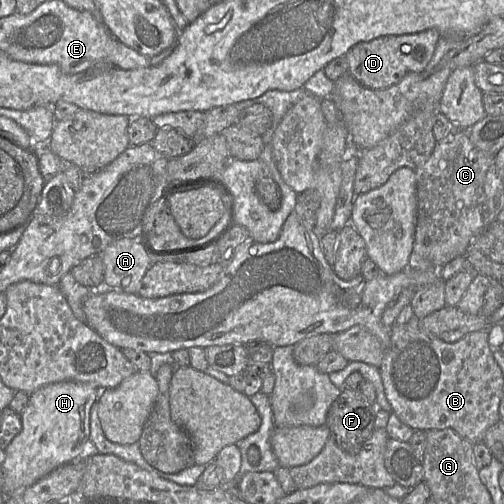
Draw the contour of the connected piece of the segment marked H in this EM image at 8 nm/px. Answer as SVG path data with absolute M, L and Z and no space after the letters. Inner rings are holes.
M73 381L51 383L29 395L27 406L21 413L22 430L3 451L3 490L6 498L19 495L58 467L78 459L90 450L90 411L96 400L98 388Z

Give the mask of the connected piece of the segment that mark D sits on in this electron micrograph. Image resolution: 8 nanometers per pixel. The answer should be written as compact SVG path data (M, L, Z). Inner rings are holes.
M428 29L413 34L382 36L370 42L359 43L345 55L348 62L347 73L366 88L389 88L410 73L425 71L440 38L441 34L437 29Z

